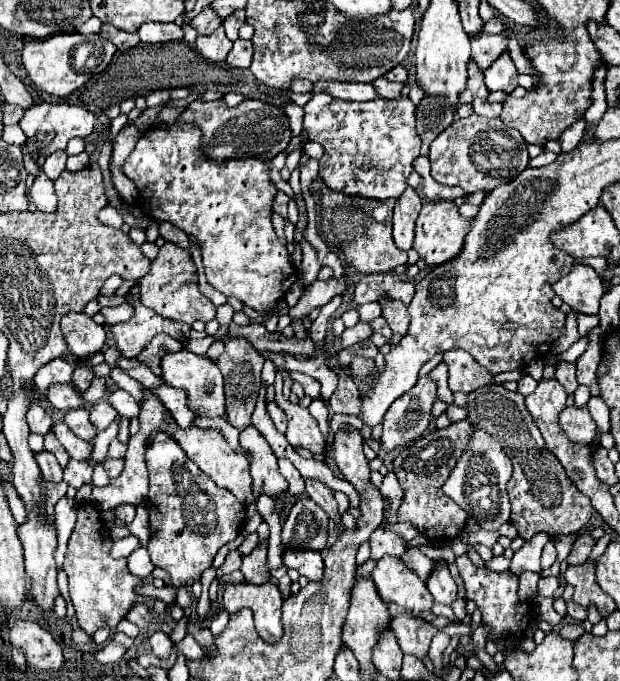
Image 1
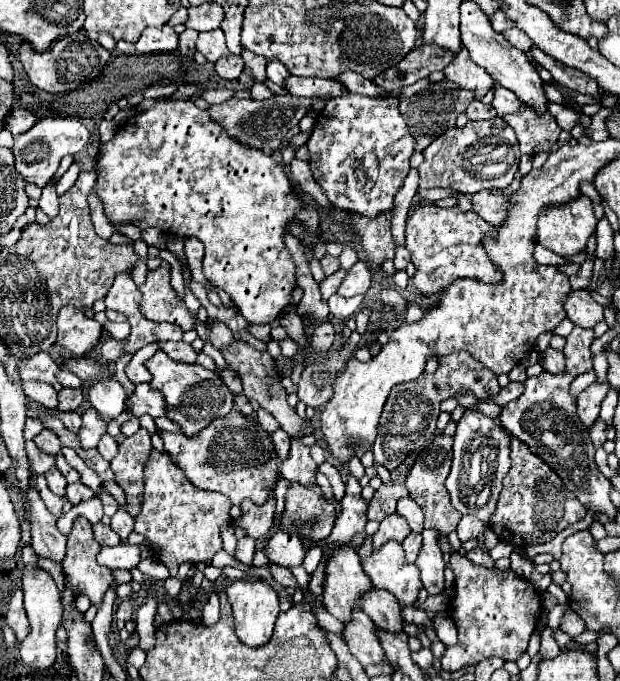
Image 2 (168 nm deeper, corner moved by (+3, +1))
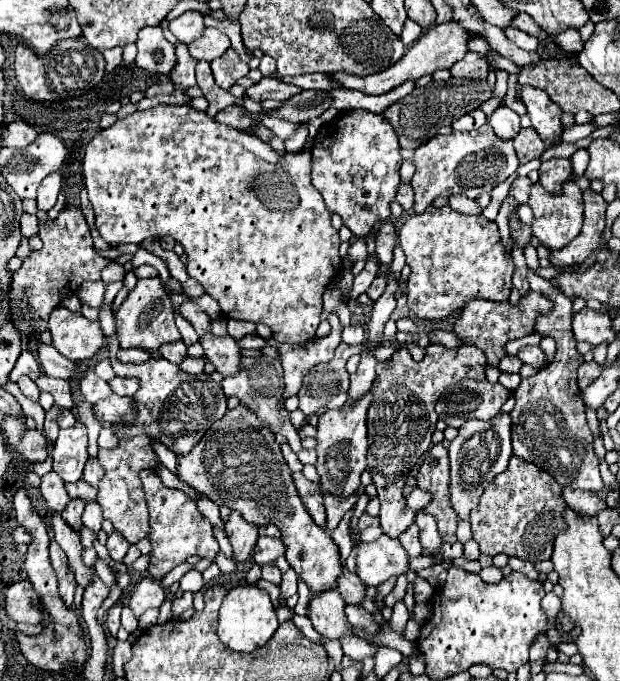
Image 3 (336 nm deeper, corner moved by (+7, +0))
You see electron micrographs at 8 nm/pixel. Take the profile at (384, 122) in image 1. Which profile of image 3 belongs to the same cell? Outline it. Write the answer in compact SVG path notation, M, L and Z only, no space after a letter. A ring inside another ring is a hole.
M363 109L347 111L321 127L311 153L311 183L323 195L329 213L339 215L355 237L369 237L377 223L387 221L389 203L401 183L399 165L403 159L393 127L381 115Z

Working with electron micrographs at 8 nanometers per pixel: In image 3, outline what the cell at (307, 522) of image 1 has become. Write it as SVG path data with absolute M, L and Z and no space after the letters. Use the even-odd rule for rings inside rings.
M293 473L299 497L305 505L305 509L309 511L309 515L313 517L313 521L325 529L325 507L323 507L323 493L319 483L311 483L303 477L303 473Z

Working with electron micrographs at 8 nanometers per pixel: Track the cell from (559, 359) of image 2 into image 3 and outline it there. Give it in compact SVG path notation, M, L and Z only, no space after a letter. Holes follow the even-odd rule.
M521 347L519 353L517 353L517 357L519 357L523 363L533 365L533 367L537 367L537 369L545 365L545 355L543 355L543 351L541 351L539 347Z

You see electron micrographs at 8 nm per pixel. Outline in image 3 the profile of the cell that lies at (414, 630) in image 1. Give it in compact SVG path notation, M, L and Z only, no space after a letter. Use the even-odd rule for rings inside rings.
M347 569L343 571L343 575L337 581L337 589L343 595L343 599L347 603L353 603L353 605L359 605L361 599L365 597L365 585L363 585L363 581L359 581L359 577L353 575L353 573L349 573Z

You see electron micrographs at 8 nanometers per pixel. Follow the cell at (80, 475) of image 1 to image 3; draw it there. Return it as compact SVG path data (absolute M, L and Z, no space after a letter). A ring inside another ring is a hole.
M71 499L69 505L65 507L65 511L61 513L63 521L67 521L67 525L71 525L71 529L75 529L77 533L81 531L83 523L81 523L81 513L85 509L85 503L81 499Z

